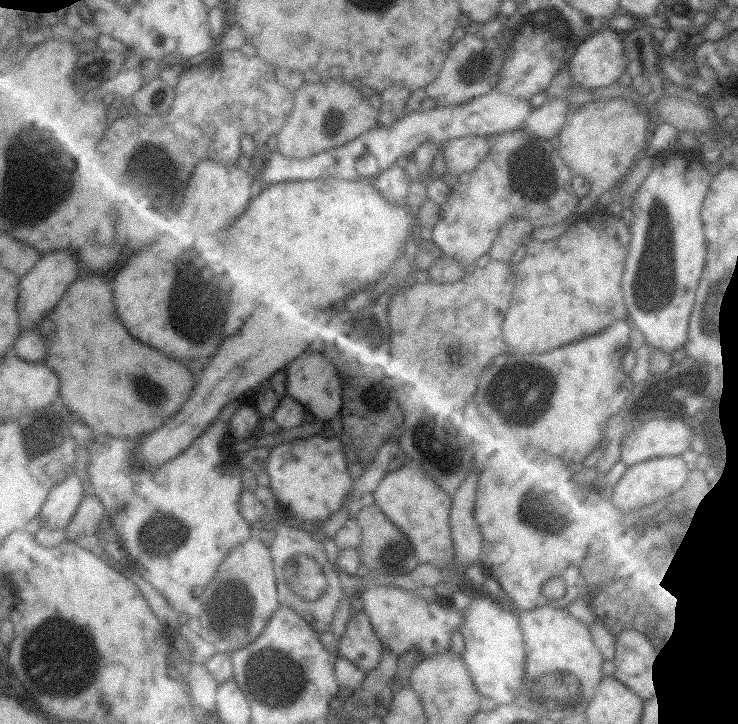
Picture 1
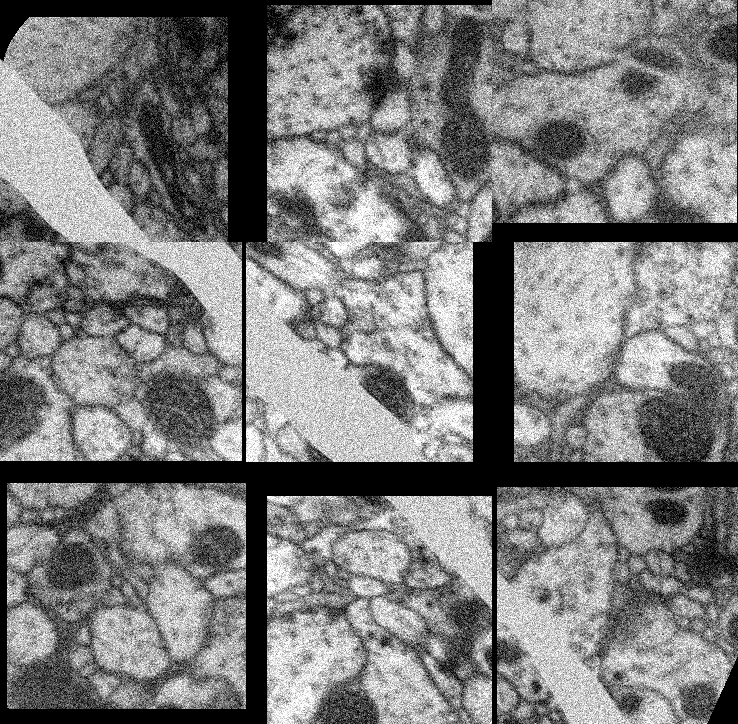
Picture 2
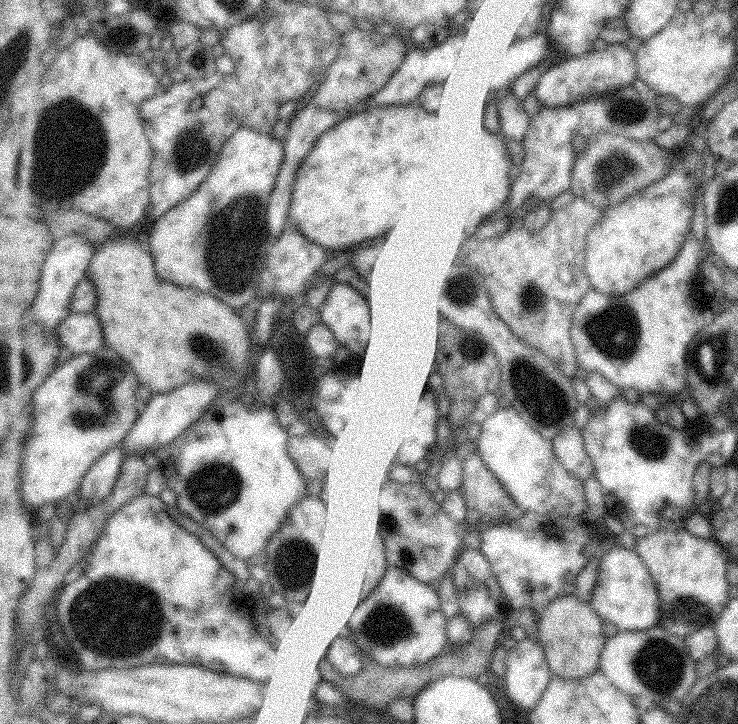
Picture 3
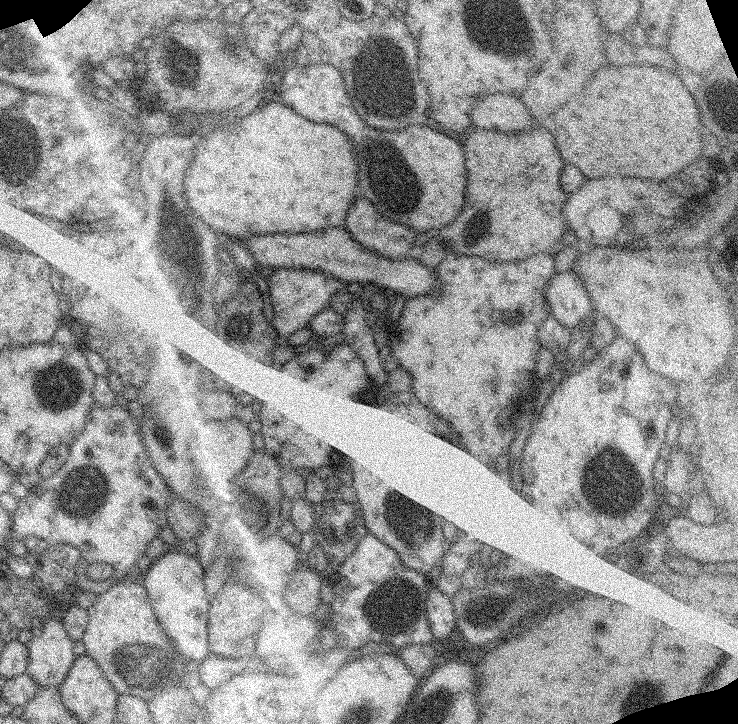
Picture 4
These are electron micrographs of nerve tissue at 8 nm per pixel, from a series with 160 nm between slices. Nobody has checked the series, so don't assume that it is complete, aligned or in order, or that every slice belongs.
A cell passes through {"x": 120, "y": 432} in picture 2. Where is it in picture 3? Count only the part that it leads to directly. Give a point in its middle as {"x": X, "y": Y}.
{"x": 627, "y": 595}

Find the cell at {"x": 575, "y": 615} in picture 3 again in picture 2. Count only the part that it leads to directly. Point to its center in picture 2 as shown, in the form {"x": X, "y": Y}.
{"x": 89, "y": 372}

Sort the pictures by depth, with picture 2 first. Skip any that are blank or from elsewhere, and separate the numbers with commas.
2, 4, 1, 3

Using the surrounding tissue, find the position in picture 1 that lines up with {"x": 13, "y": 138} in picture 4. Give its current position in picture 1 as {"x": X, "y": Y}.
{"x": 517, "y": 156}

